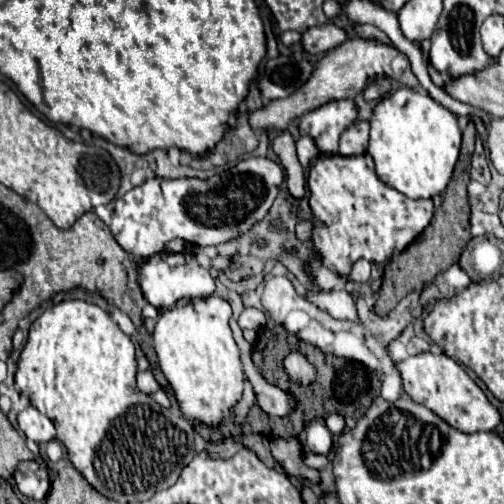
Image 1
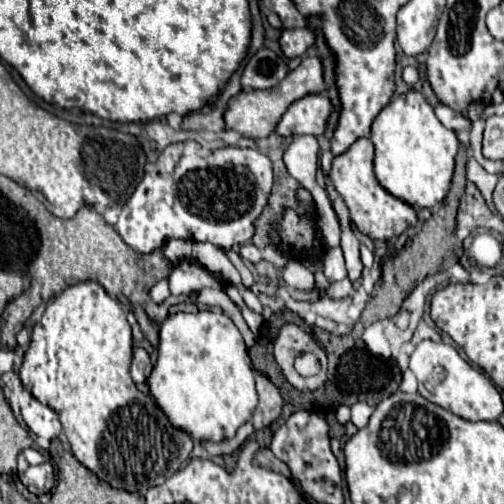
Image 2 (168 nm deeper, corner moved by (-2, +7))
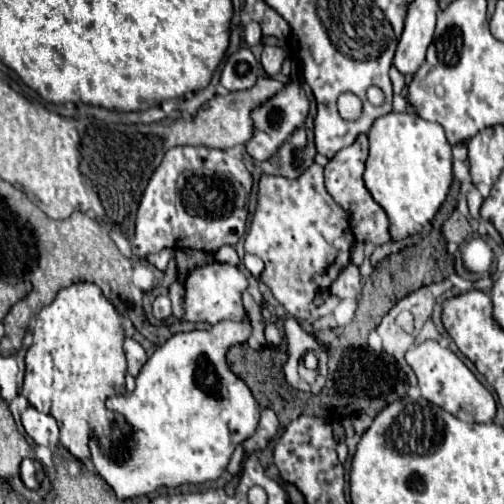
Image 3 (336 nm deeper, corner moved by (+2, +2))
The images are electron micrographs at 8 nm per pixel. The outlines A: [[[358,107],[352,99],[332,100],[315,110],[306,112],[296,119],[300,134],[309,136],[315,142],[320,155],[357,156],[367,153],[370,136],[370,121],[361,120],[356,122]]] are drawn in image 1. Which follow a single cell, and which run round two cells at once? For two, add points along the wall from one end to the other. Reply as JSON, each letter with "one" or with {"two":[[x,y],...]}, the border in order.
{"A":{"two":[[353,124],[339,137],[338,152]]}}

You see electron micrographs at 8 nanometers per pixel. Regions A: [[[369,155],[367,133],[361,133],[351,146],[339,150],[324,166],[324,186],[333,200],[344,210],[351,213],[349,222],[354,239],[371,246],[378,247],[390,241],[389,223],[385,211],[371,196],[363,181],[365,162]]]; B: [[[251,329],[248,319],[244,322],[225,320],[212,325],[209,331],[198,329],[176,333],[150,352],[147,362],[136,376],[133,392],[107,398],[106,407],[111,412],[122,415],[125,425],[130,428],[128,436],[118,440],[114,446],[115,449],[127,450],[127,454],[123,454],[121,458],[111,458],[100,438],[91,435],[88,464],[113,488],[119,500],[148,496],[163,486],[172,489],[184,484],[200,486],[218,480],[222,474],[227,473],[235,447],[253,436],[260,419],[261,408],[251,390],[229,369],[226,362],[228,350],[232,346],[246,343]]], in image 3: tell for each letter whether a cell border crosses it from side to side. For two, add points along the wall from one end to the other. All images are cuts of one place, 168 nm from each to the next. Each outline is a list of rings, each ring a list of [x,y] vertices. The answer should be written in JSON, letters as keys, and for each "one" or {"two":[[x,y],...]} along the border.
{"A":"one","B":"one"}

